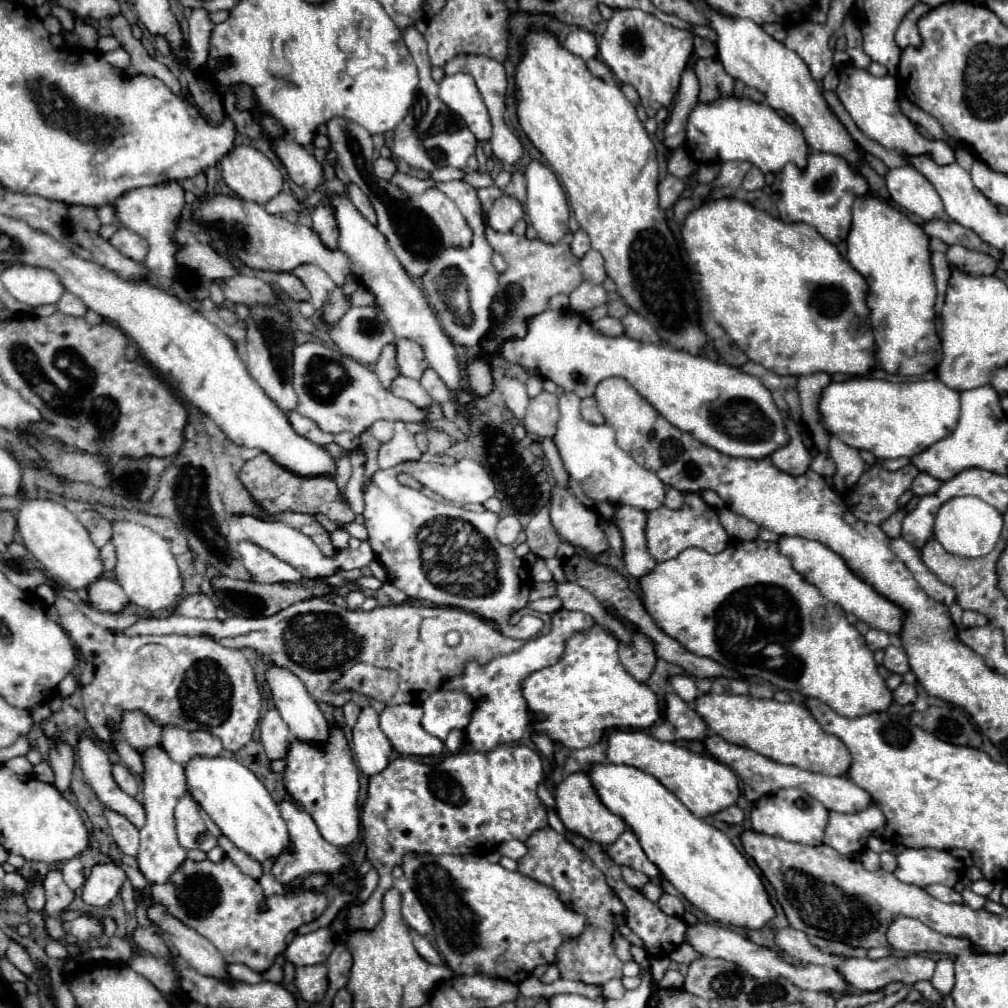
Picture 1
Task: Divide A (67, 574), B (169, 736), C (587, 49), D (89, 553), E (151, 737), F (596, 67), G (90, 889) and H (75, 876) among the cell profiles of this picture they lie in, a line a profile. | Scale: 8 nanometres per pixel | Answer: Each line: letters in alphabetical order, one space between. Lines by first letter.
A D
B
C
E
F
G
H

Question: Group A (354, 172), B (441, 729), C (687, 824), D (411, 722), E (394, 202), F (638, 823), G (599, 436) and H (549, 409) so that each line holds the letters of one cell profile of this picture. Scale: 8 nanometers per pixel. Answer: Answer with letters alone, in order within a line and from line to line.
A E
B
C F
D
G
H

